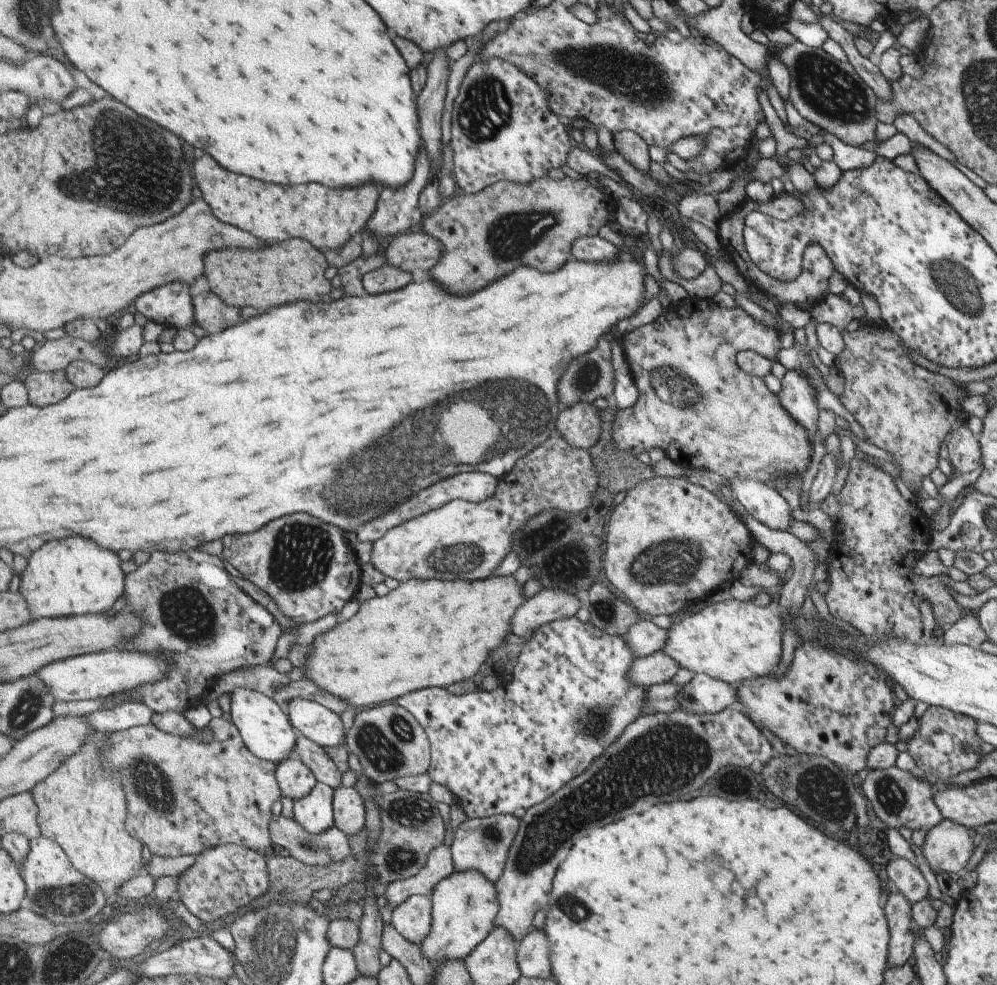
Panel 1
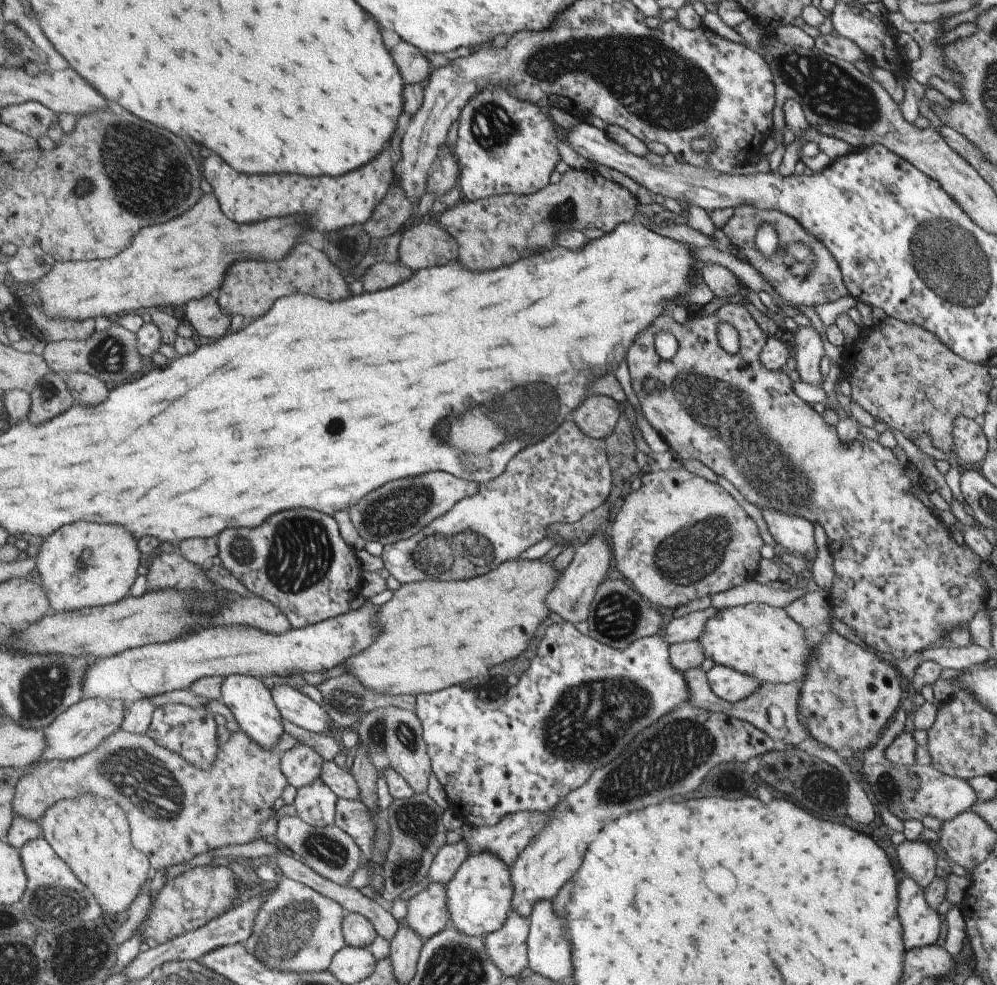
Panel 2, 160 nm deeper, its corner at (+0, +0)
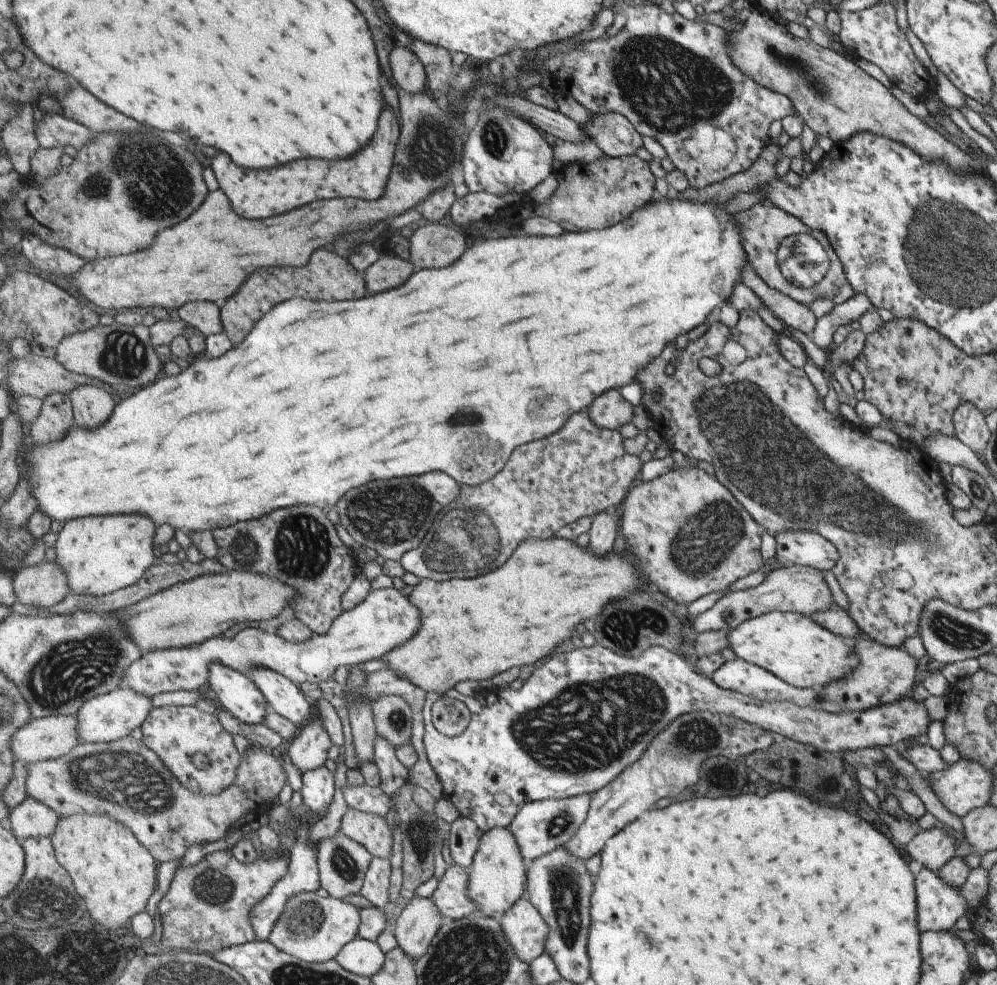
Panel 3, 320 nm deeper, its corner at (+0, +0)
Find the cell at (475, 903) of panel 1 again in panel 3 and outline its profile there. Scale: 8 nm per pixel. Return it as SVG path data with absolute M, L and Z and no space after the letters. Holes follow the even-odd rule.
M493 828L484 834L479 849L475 854L472 867L469 869L469 898L477 904L477 910L483 916L499 913L504 915L520 899L526 897L527 867L515 840L515 834L505 828Z

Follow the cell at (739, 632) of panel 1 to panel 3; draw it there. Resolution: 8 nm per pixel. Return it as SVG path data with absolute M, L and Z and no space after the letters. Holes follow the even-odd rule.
M772 611L749 618L727 631L727 648L736 658L755 664L782 682L798 689L820 688L831 680L847 676L857 664L857 656L843 638L817 626L809 616Z

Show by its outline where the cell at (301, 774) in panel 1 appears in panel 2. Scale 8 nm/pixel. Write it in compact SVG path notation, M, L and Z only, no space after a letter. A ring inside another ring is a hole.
M297 744L289 751L282 753L281 770L283 770L289 785L295 788L303 788L313 784L321 774L323 756L319 756L317 750L313 750L307 744Z

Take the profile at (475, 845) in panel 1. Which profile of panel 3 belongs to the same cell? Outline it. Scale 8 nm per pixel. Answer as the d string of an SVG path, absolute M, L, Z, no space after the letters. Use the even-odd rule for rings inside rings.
M591 793L564 800L547 799L531 802L521 808L515 820L511 822L509 830L515 834L515 840L519 844L524 860L530 863L553 852L567 840L573 840L573 836L577 836L579 828L585 824L590 809Z

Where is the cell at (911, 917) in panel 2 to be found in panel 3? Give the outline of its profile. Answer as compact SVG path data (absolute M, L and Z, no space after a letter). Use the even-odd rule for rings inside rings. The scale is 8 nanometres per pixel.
M921 868L913 878L915 892L915 920L917 930L949 931L966 913L965 900L958 888L945 886L937 873Z

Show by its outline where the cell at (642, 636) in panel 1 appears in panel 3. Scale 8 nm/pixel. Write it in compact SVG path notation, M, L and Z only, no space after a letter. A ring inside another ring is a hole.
M787 565L787 568L779 568L769 572L758 586L734 592L730 589L709 610L688 621L693 634L698 635L701 632L729 631L749 618L772 611L793 612L810 616L815 612L829 610L833 604L831 592L825 586L821 571L809 566Z

